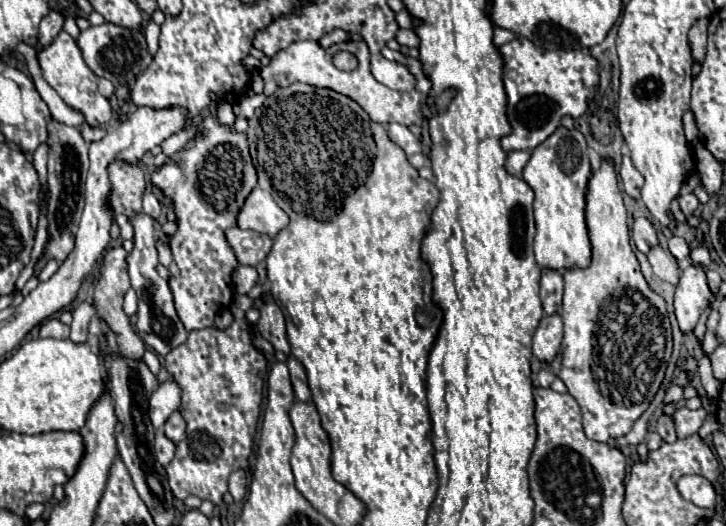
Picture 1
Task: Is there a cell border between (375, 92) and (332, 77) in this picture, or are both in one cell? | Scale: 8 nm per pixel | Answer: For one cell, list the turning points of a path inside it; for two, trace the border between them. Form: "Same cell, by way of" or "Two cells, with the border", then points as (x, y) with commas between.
Same cell, by way of (353, 92)

